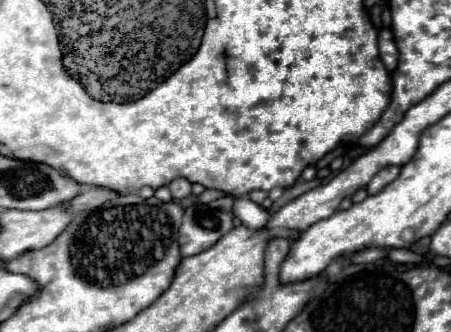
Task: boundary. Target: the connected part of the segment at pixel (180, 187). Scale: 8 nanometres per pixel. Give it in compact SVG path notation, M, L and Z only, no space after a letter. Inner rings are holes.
M178 177L178 179L174 179L170 185L168 185L168 189L170 189L170 193L172 193L172 197L174 199L184 199L184 197L188 197L192 191L192 183L188 181L188 179L182 179L182 177Z

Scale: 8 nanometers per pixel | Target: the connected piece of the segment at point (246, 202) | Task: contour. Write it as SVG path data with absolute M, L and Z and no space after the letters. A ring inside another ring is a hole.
M242 197L242 199L236 199L234 201L234 215L246 225L246 227L252 227L252 229L260 229L264 227L264 223L268 221L268 211L262 209L260 205L256 205L254 201L250 201L248 197Z

